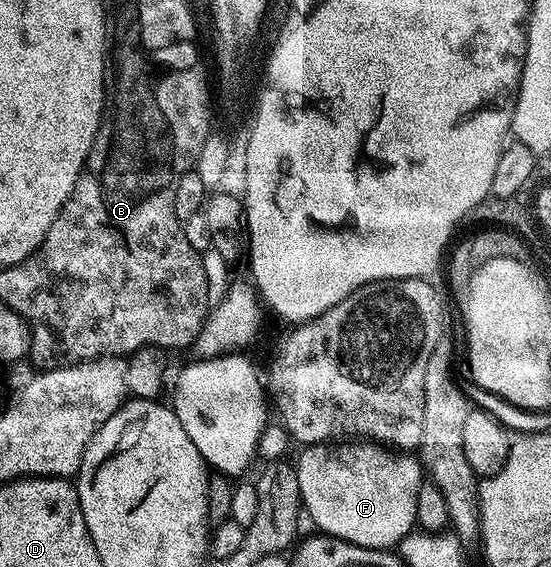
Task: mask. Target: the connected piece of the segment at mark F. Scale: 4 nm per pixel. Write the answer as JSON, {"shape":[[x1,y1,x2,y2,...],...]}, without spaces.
{"shape":[[353,438,348,442,307,444,295,459,299,494,304,511,318,524,326,536,345,540,360,548,392,549,414,531,417,524,415,498,423,479,423,465,416,455,405,450,394,450,381,442]]}

